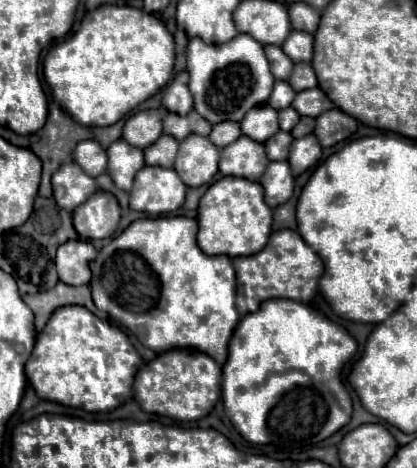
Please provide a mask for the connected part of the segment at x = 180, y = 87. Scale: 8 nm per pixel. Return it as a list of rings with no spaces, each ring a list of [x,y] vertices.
[[[181,71],[165,87],[163,105],[167,107],[167,111],[177,113],[177,115],[187,115],[193,109],[193,97],[191,97],[191,91],[189,91],[187,83],[189,83],[189,73]]]

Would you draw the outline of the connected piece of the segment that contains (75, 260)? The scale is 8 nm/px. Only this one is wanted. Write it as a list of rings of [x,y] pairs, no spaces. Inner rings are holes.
[[[67,241],[59,245],[55,267],[59,273],[59,279],[67,285],[89,285],[91,269],[89,263],[95,259],[97,251],[89,241]]]

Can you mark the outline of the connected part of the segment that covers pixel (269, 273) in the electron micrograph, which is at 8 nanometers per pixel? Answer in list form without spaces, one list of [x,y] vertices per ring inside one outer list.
[[[281,229],[271,233],[269,243],[263,251],[249,257],[235,257],[233,267],[236,273],[237,294],[246,294],[245,313],[255,312],[263,301],[277,297],[309,303],[317,293],[319,277],[323,273],[321,257],[293,229]]]

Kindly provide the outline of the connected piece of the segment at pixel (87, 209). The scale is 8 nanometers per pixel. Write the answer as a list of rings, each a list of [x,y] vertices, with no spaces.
[[[97,191],[73,211],[73,227],[81,239],[107,239],[117,231],[121,209],[107,191]]]

